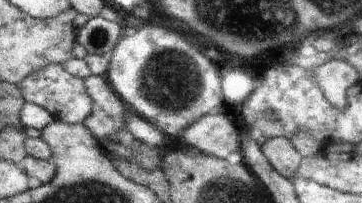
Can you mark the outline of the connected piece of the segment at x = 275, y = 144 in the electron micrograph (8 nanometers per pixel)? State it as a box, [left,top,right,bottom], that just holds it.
[261,138,304,180]

